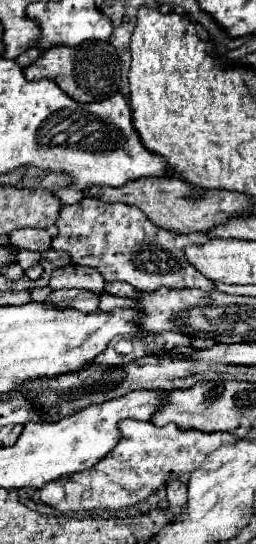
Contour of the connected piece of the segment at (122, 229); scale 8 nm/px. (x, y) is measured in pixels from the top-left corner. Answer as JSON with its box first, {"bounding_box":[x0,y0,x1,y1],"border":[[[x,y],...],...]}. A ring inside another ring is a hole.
{"bounding_box":[50,198,214,292],"border":[[[84,198],[80,204],[62,206],[56,226],[58,234],[52,238],[50,248],[66,252],[78,266],[96,268],[106,282],[128,282],[144,292],[154,292],[160,286],[214,290],[214,282],[200,276],[196,268],[190,268],[182,254],[184,246],[208,240],[202,232],[176,234],[172,230],[156,228],[140,208],[106,204],[96,198]]]}

